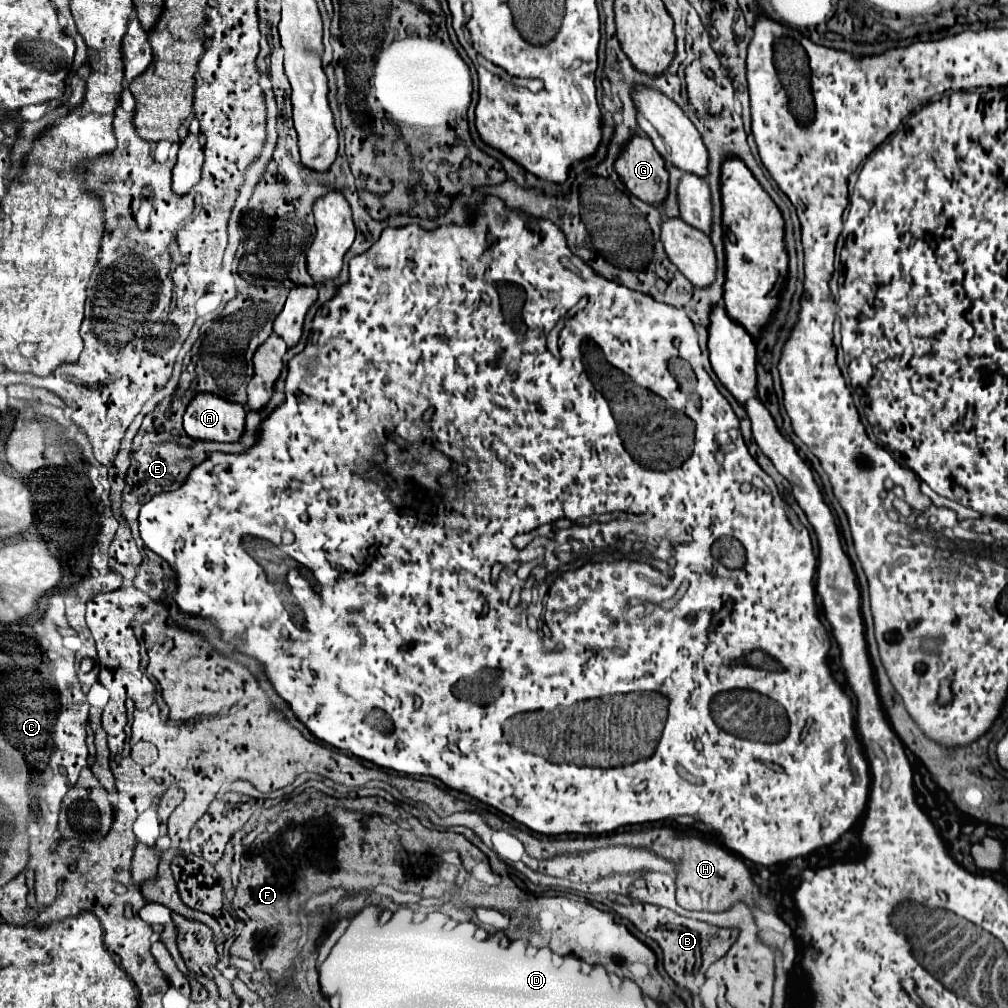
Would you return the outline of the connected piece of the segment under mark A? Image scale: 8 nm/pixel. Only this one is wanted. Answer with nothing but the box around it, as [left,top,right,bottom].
[184,393,244,441]

